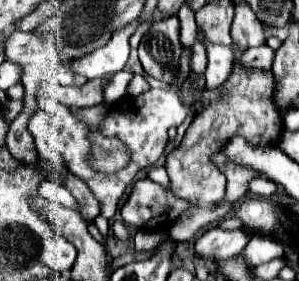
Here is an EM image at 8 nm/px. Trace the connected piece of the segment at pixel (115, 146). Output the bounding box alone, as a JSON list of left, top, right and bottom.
[93,132,129,172]

